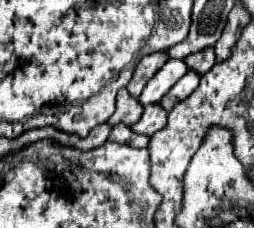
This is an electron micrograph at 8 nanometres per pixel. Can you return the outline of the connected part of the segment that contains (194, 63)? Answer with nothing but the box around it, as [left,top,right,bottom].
[183,49,215,75]

